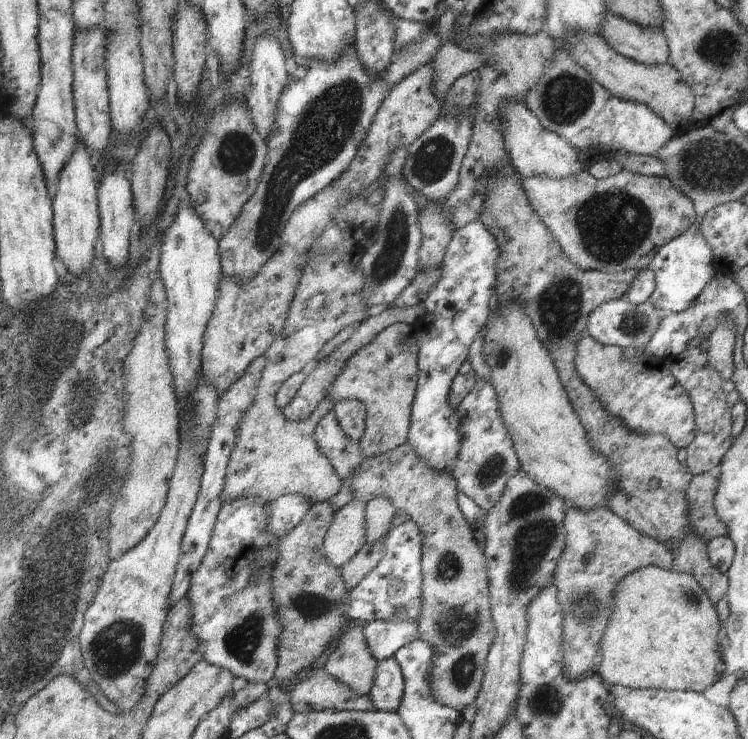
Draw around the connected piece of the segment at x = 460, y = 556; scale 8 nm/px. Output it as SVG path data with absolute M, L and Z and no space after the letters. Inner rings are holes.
M405 442L403 446L397 446L395 450L389 450L386 454L381 454L381 456L367 456L363 460L363 465L359 466L357 470L353 472L355 476L351 480L347 480L347 486L351 486L351 492L354 494L354 499L366 504L373 500L373 498L379 498L379 496L387 496L387 499L394 503L396 510L401 511L409 515L413 522L417 523L421 531L423 532L423 609L421 618L419 618L418 624L420 629L420 639L423 642L427 642L431 648L433 648L433 662L431 662L431 690L433 690L433 696L439 704L443 704L449 708L457 710L462 713L467 706L472 706L476 704L477 698L479 697L479 692L482 690L482 683L486 677L487 662L490 655L492 646L494 645L495 638L497 637L498 631L495 628L494 615L492 614L493 603L491 601L490 594L490 576L488 575L488 567L486 564L486 555L477 546L476 537L474 534L474 528L471 523L466 520L463 516L463 512L459 510L458 504L458 483L456 482L454 475L449 472L443 472L443 470L435 470L433 466L430 466L425 459L418 459L418 451L415 450L409 442Z

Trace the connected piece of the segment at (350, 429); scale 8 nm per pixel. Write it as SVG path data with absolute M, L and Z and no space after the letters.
M343 400L334 409L339 425L346 431L347 436L355 442L360 442L366 434L367 410L359 400Z

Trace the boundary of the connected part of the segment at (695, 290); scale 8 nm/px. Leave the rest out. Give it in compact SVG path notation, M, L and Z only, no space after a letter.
M694 221L693 224L687 226L687 230L683 234L669 240L667 244L663 244L649 262L647 268L653 272L655 282L654 290L649 294L651 304L655 308L659 308L663 315L683 312L687 306L694 304L699 292L714 276L712 260L713 254L698 230L697 221Z

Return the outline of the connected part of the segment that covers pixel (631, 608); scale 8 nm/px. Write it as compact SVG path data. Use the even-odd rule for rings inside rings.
M643 566L627 574L613 588L612 612L599 638L599 665L593 668L604 683L630 689L662 689L701 693L720 678L720 648L716 642L721 623L713 605L697 582L683 572L669 571L657 566Z

